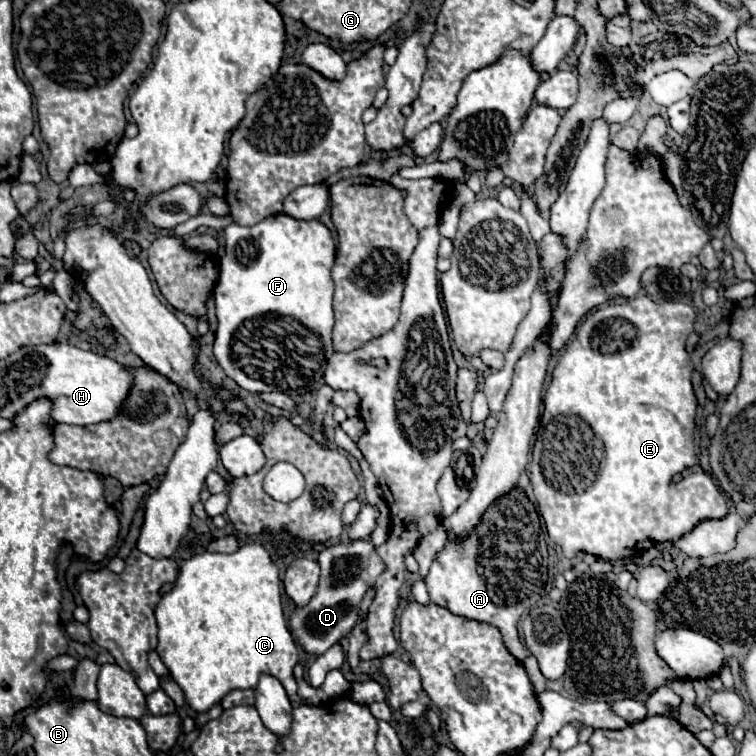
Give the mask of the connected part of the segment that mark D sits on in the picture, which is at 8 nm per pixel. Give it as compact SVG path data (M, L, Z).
M351 540L347 544L335 544L323 548L317 556L321 566L321 578L315 598L303 608L295 610L291 616L291 630L311 654L323 654L331 646L341 644L343 638L355 628L359 620L361 600L385 572L385 562L379 558L375 544L371 540Z

